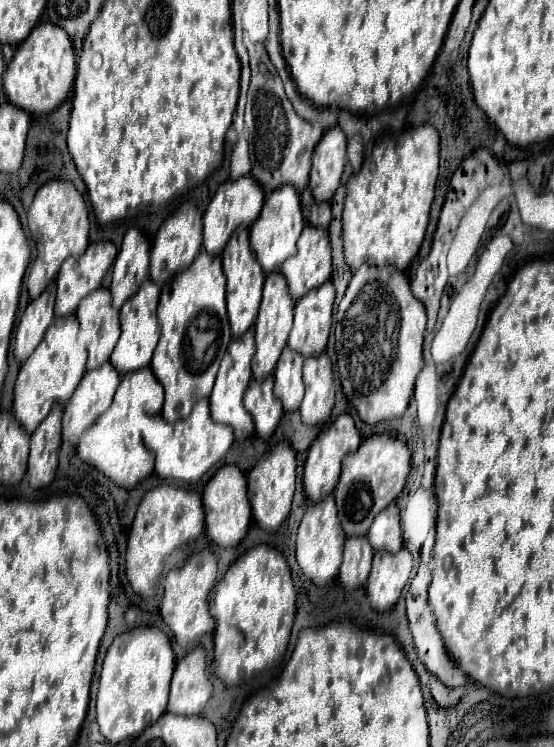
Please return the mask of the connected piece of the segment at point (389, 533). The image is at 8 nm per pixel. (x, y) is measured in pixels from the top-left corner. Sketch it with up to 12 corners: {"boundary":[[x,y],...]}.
{"boundary":[[396,502],[374,518],[368,540],[374,550],[402,548]]}

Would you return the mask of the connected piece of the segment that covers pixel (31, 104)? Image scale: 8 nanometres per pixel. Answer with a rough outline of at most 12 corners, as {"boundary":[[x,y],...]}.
{"boundary":[[34,26],[4,74],[14,106],[44,116],[70,96],[66,30]]}

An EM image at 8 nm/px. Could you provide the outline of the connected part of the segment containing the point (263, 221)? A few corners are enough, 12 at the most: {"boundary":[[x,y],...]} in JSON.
{"boundary":[[294,186],[264,198],[250,248],[266,274],[296,252],[304,218]]}

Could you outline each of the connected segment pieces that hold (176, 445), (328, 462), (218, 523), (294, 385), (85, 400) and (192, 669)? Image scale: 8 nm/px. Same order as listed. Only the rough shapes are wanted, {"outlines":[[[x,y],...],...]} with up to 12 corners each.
{"outlines":[[[208,398],[190,416],[150,416],[144,444],[160,478],[198,482],[234,443]],[[350,414],[322,430],[304,464],[306,496],[324,498],[362,442]],[[220,468],[206,484],[206,534],[236,546],[250,526],[246,476]],[[282,350],[276,388],[284,410],[296,410],[304,394],[304,356]],[[110,362],[86,370],[64,408],[72,446],[112,402],[120,374]],[[206,648],[178,660],[168,712],[200,714],[212,696]]]}

